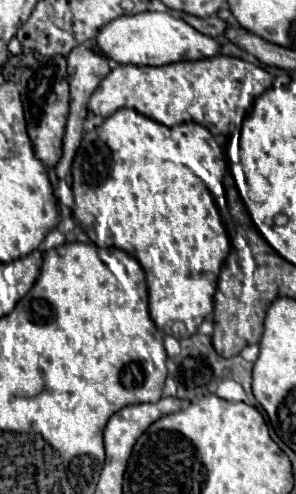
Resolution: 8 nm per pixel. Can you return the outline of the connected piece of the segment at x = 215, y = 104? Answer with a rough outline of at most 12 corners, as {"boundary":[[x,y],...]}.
{"boundary":[[223,54],[159,68],[119,64],[87,107],[129,106],[165,126],[241,125],[271,86]]}

